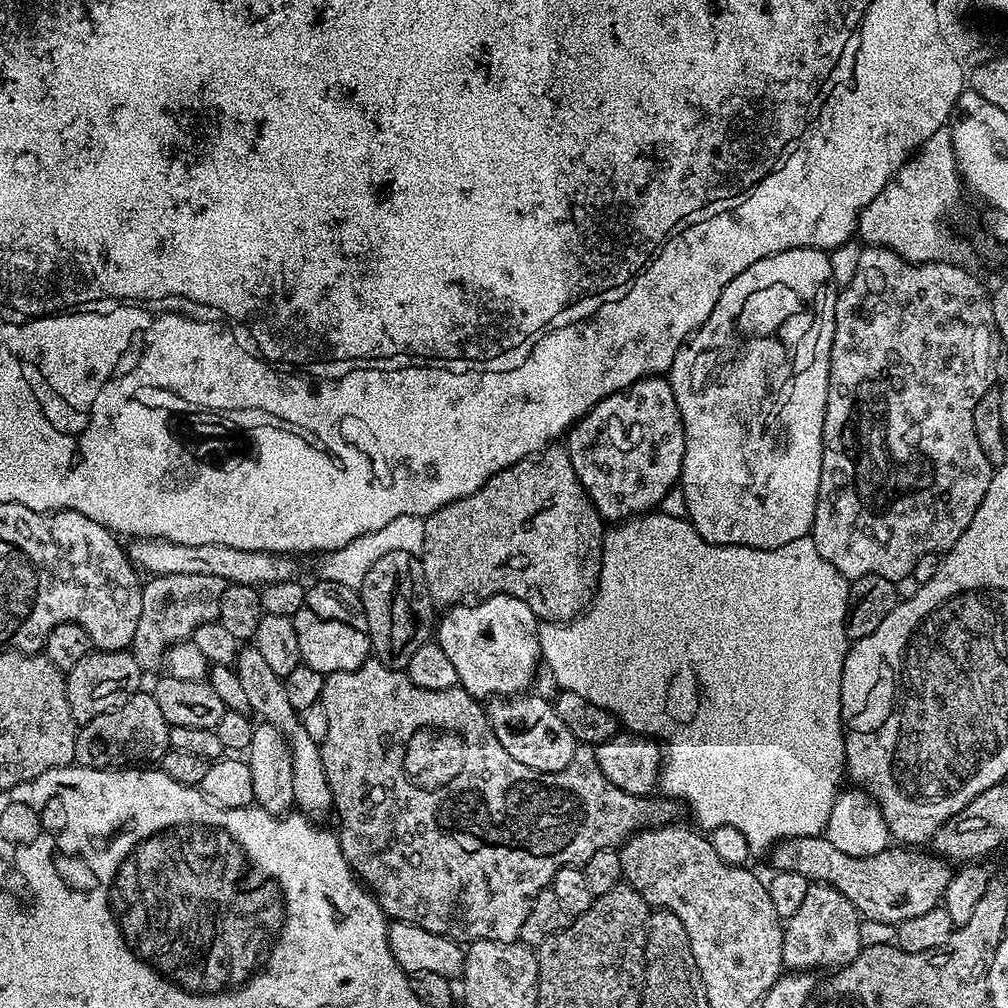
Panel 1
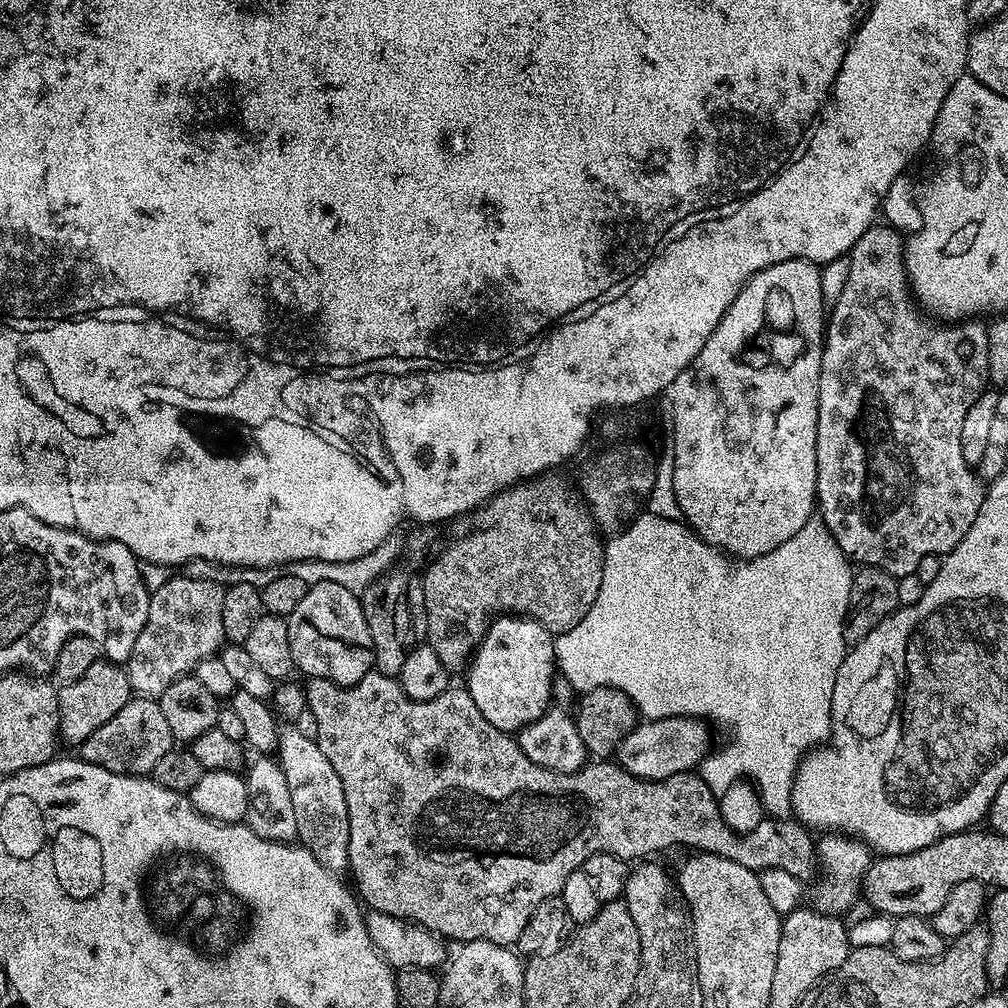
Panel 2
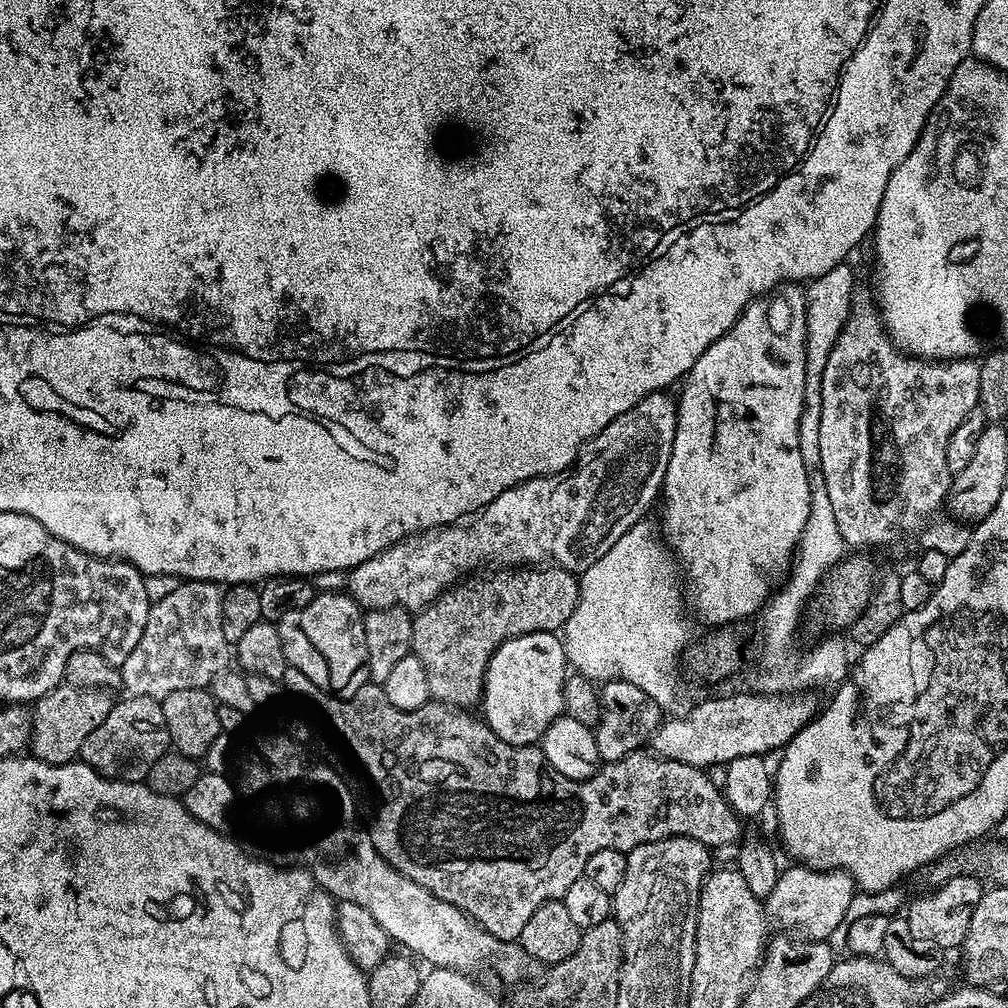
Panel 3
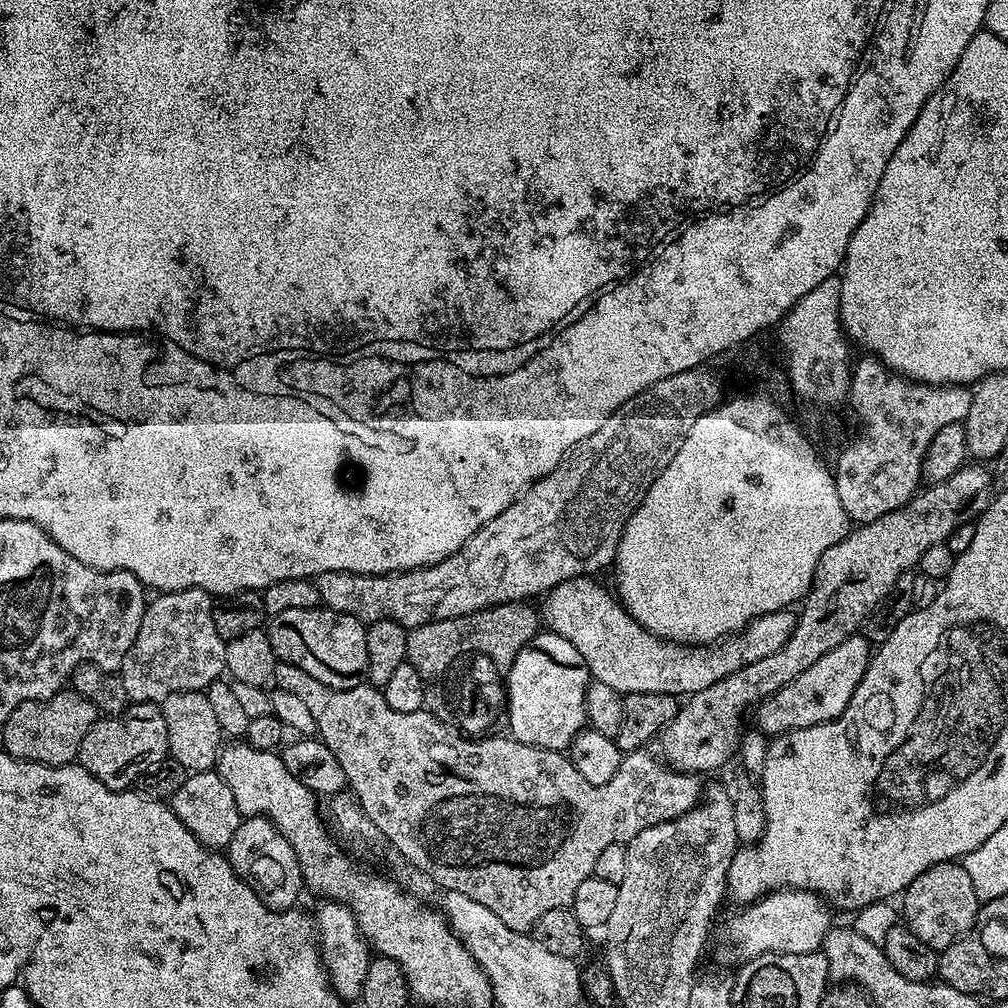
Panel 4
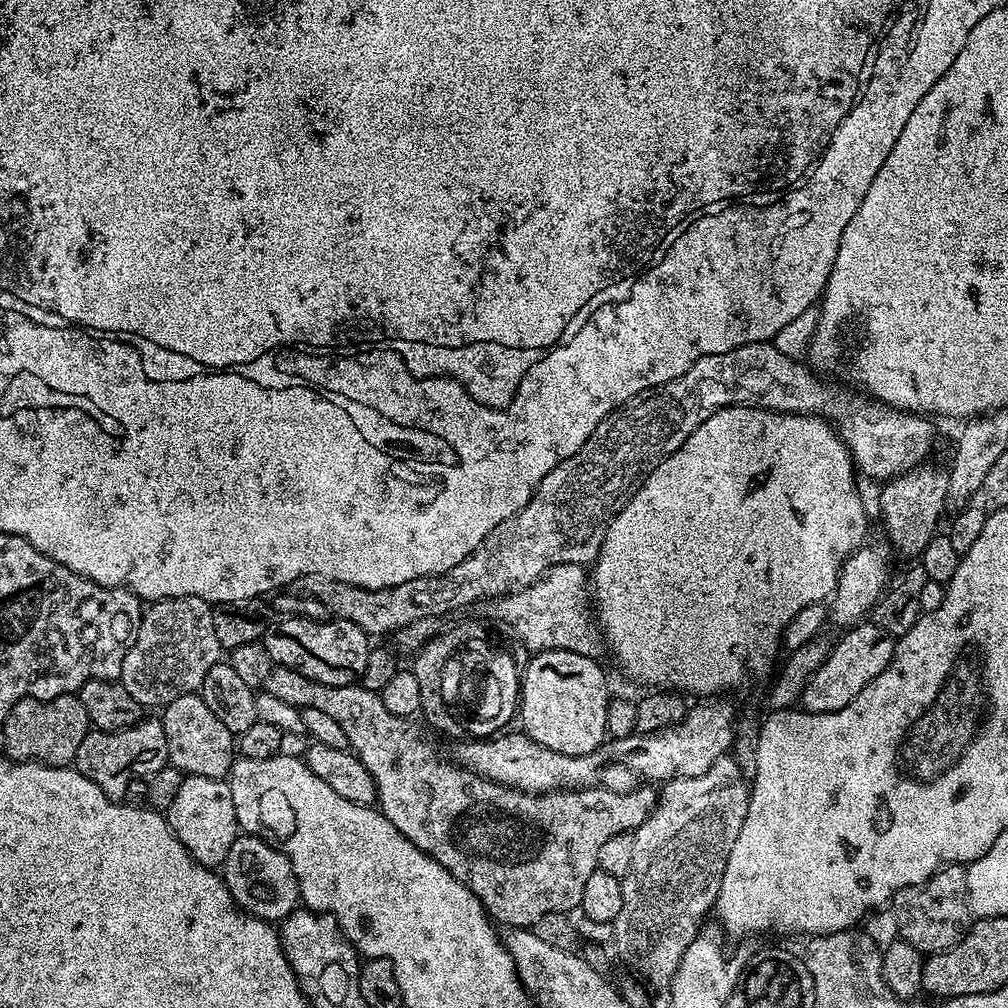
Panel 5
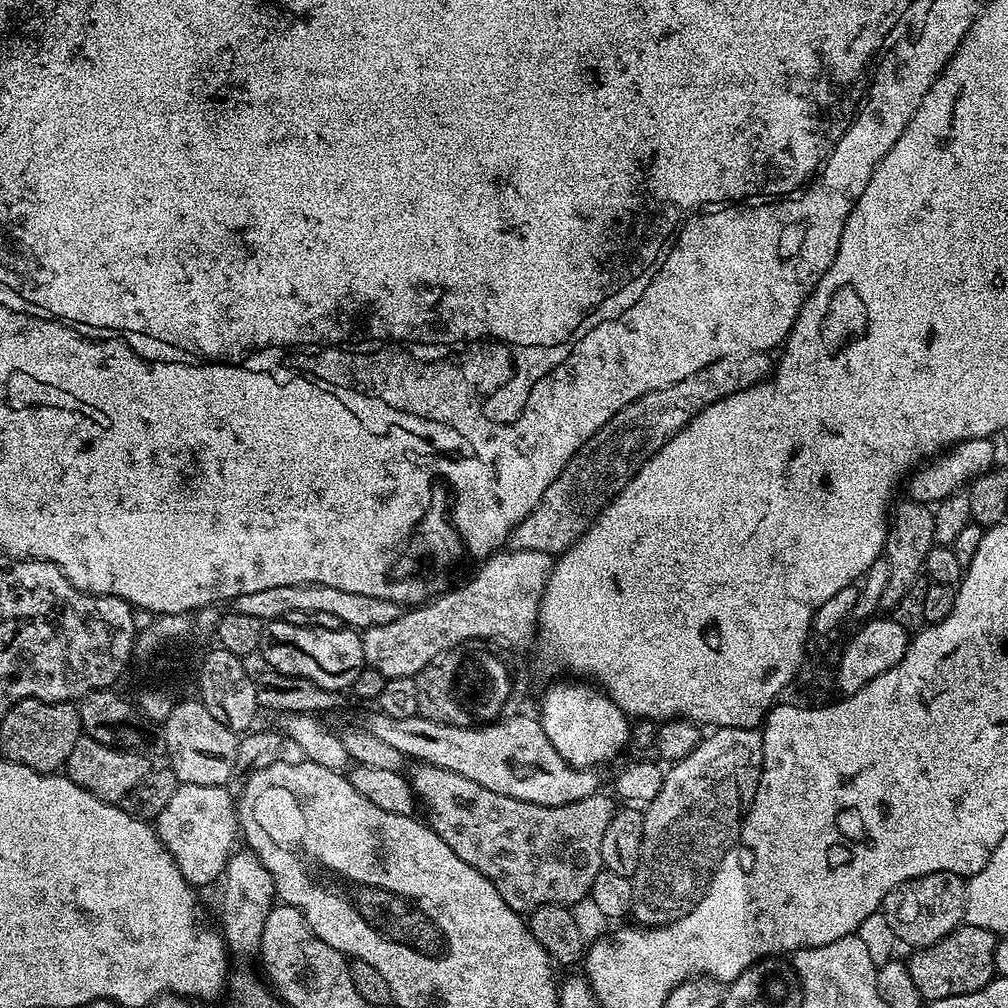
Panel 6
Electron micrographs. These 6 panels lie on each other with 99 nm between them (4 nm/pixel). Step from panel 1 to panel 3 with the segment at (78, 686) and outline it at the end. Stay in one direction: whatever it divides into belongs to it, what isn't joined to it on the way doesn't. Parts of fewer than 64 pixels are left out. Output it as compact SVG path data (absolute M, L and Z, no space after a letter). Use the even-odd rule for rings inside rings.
M61 683L59 688L50 690L42 699L31 705L34 723L30 728L30 752L42 764L71 764L82 750L82 742L93 730L98 730L110 714L114 696L102 688L71 688Z

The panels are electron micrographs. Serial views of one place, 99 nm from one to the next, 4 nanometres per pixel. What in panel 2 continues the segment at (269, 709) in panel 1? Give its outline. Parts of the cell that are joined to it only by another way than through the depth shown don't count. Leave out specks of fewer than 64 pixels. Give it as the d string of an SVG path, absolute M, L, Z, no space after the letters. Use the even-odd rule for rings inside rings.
M288 722L278 732L278 759L282 774L286 774L286 787L294 802L294 818L298 818L296 836L299 843L322 866L331 872L343 873L348 868L348 815L346 814L346 794L342 778L334 774L334 766L322 754L318 742L306 738L296 729L295 723Z

